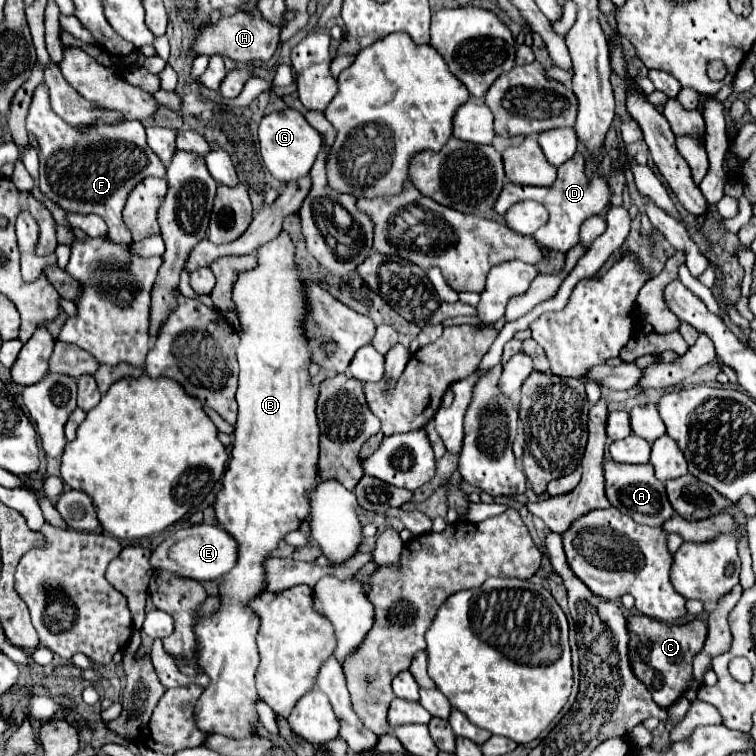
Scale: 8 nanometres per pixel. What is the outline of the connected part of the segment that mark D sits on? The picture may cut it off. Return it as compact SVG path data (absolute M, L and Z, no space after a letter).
M576 153L570 161L566 161L564 165L558 167L558 179L550 187L528 187L528 185L506 183L494 205L494 211L498 215L504 215L520 199L534 199L534 201L546 205L546 209L550 211L550 221L540 227L533 236L546 247L560 249L566 253L568 249L572 249L578 243L580 223L586 221L588 217L596 215L596 211L602 211L610 203L610 187L598 173L588 175L586 159L580 153Z

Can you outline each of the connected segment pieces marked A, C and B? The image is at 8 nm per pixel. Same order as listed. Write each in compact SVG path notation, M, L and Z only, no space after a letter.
M604 461L604 479L606 479L606 497L608 501L630 515L640 525L650 527L662 527L666 519L672 517L672 505L668 503L668 497L664 495L664 483L660 483L654 477L652 465L624 465L616 461Z
M642 615L628 619L628 631L630 631L630 663L636 677L650 689L652 699L660 707L668 709L674 701L682 697L692 677L692 659L702 651L708 627L700 619L694 619L684 625L666 625Z
M286 233L262 245L256 253L258 267L240 273L234 283L234 303L238 307L238 317L244 327L238 345L238 421L234 431L234 449L228 469L224 473L222 491L218 493L214 511L222 529L226 529L240 545L240 557L236 567L218 581L218 595L222 597L222 607L212 617L196 621L196 641L198 641L198 663L210 677L210 685L196 703L194 719L198 727L206 733L222 733L236 739L252 735L252 723L256 715L256 685L254 673L258 669L260 657L256 649L256 633L260 619L244 607L254 595L264 591L264 559L286 533L300 529L308 517L308 493L316 487L316 461L318 461L318 419L316 419L316 397L318 389L310 387L310 351L302 335L302 317L306 313L306 301L302 293L302 277L294 267L294 243Z

